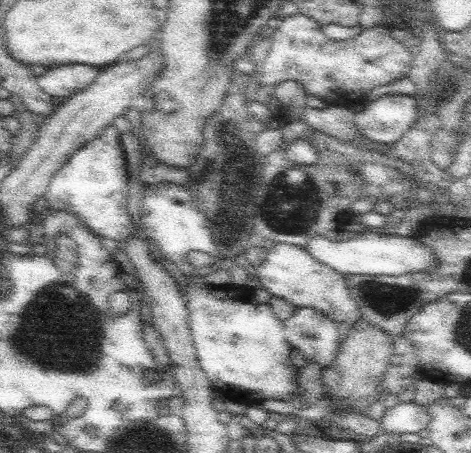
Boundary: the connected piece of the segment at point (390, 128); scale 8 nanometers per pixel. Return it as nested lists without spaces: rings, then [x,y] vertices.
[[[386,95],[368,102],[362,111],[353,115],[357,130],[366,138],[379,144],[392,144],[399,141],[416,122],[418,111],[413,96]]]

